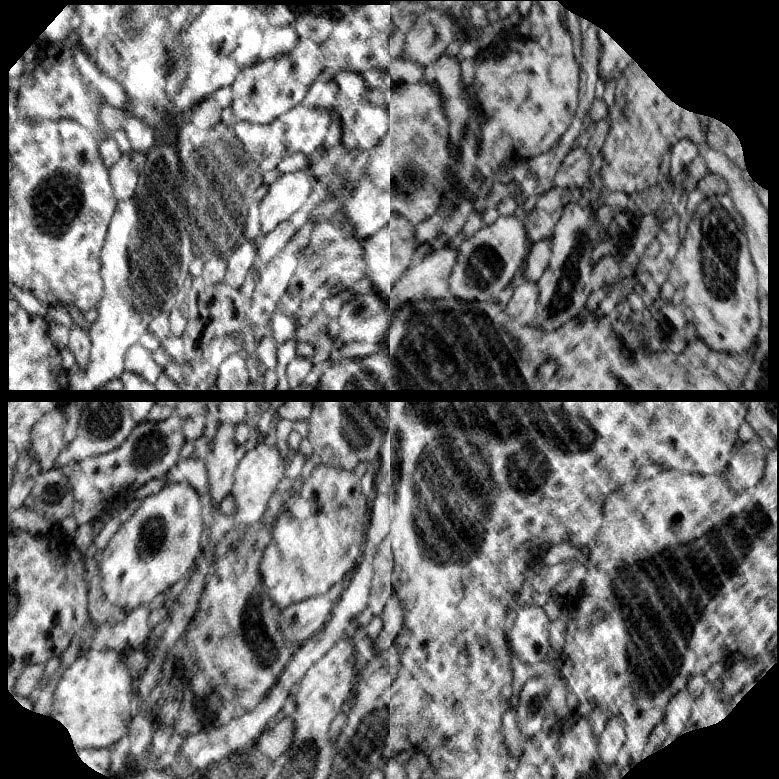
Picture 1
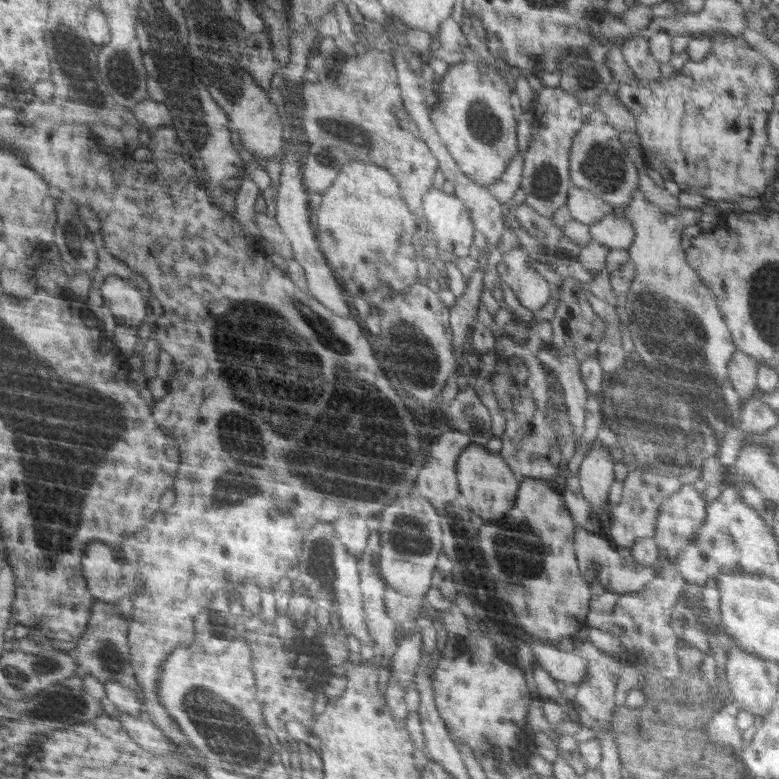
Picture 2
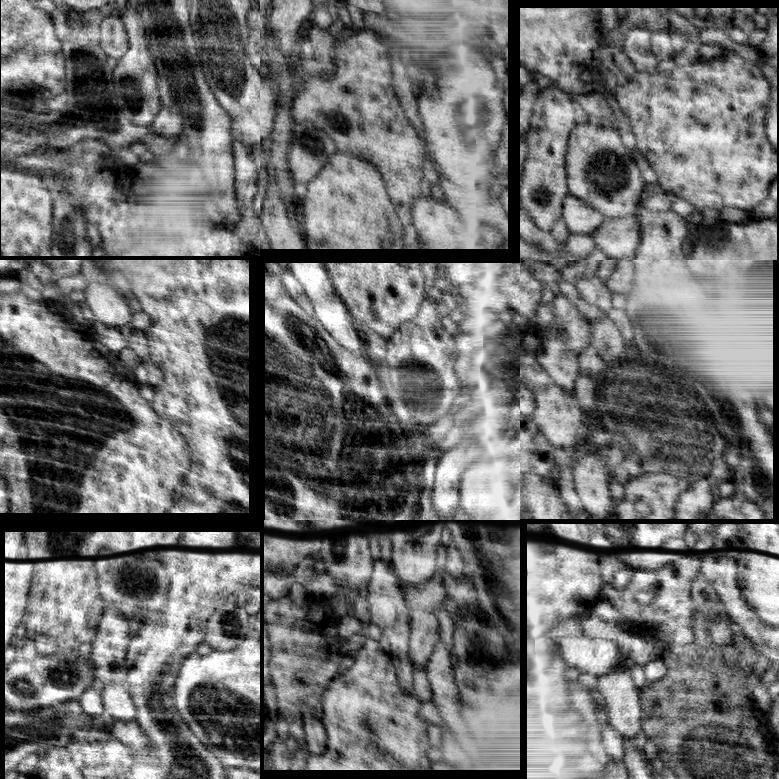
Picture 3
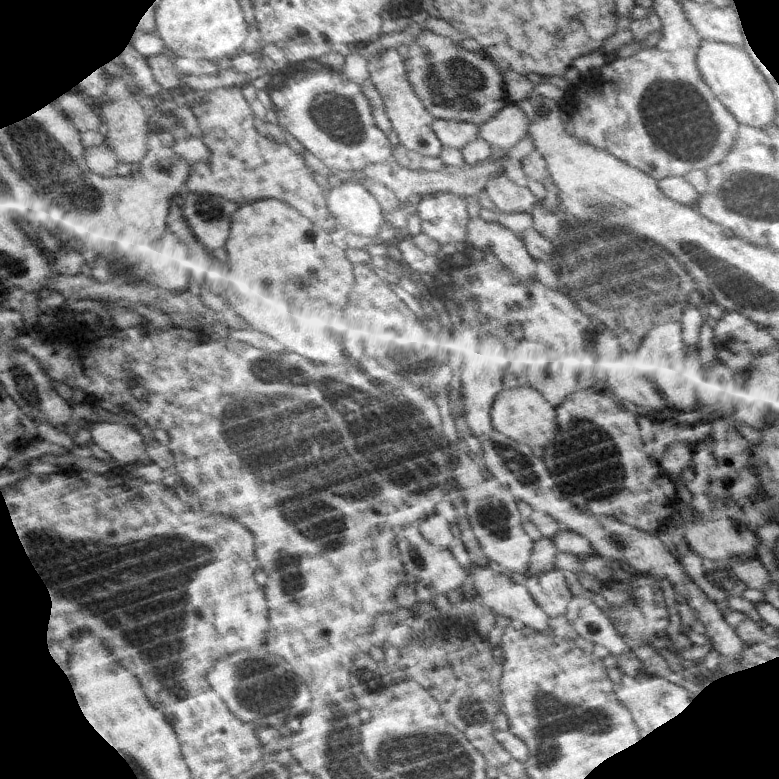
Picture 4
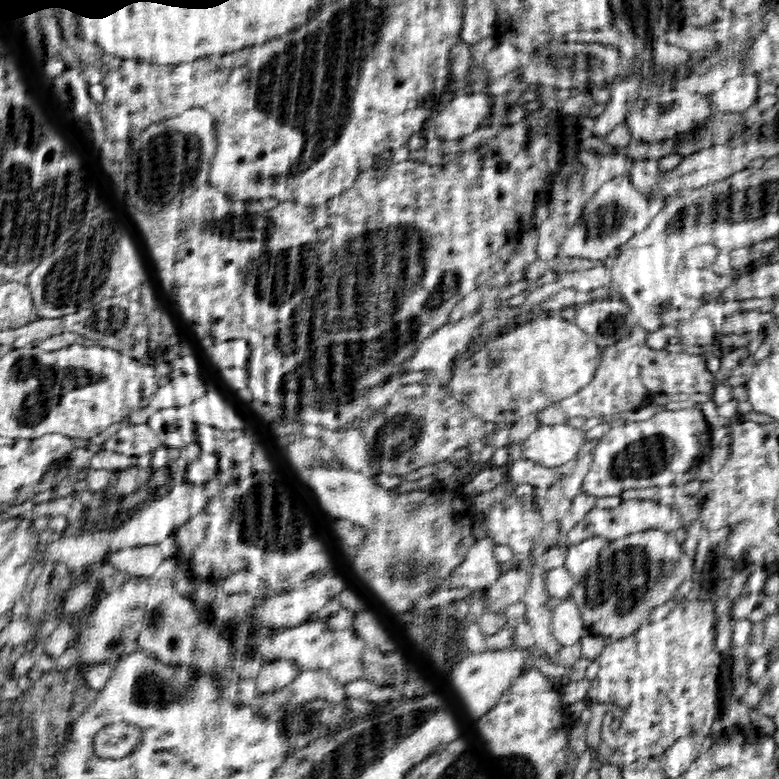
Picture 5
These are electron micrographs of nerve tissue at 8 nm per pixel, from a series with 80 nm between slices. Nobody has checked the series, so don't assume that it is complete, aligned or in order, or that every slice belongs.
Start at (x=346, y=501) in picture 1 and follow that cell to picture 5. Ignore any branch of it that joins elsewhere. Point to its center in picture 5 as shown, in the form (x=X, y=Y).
(x=523, y=370)

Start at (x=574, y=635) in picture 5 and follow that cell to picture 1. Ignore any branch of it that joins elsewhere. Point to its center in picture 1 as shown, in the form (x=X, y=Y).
(x=138, y=359)

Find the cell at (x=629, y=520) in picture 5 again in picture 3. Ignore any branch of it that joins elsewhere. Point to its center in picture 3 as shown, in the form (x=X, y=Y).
(x=544, y=188)

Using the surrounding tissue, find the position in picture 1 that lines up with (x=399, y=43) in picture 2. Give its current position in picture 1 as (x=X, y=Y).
(x=147, y=667)

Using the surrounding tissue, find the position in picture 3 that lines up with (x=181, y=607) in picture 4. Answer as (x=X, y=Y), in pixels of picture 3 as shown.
(x=92, y=449)

